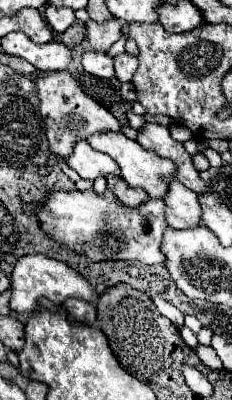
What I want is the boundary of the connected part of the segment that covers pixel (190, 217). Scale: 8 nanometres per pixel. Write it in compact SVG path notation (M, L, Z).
M173 180L169 192L161 198L165 202L165 220L171 228L193 228L201 224L201 206L197 194Z

